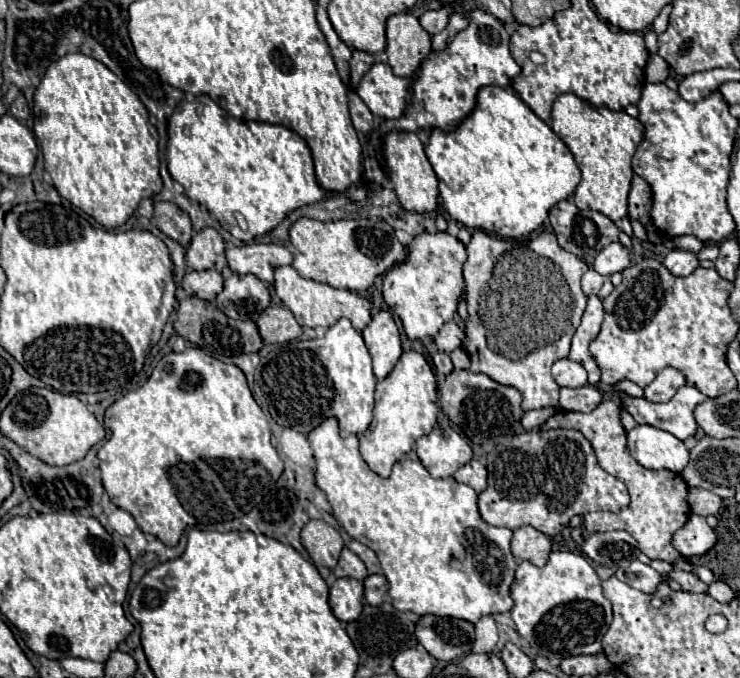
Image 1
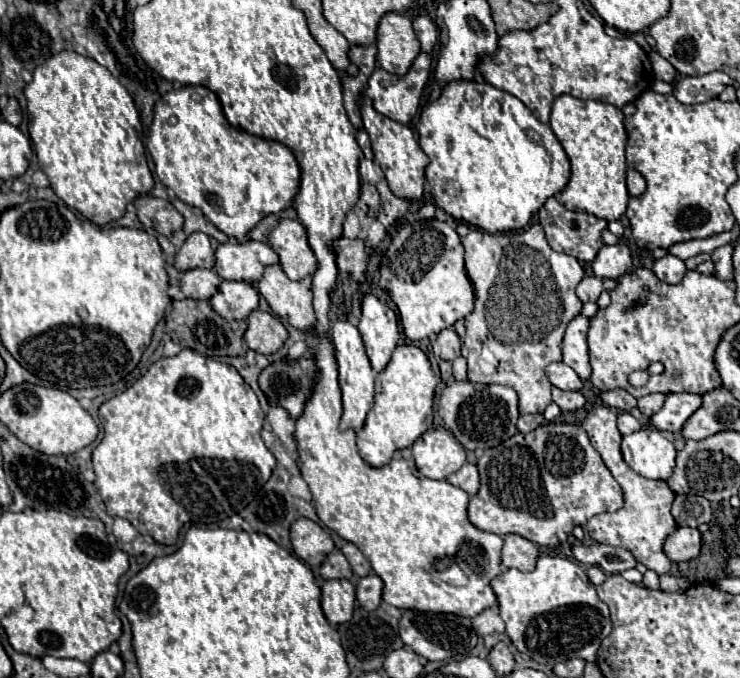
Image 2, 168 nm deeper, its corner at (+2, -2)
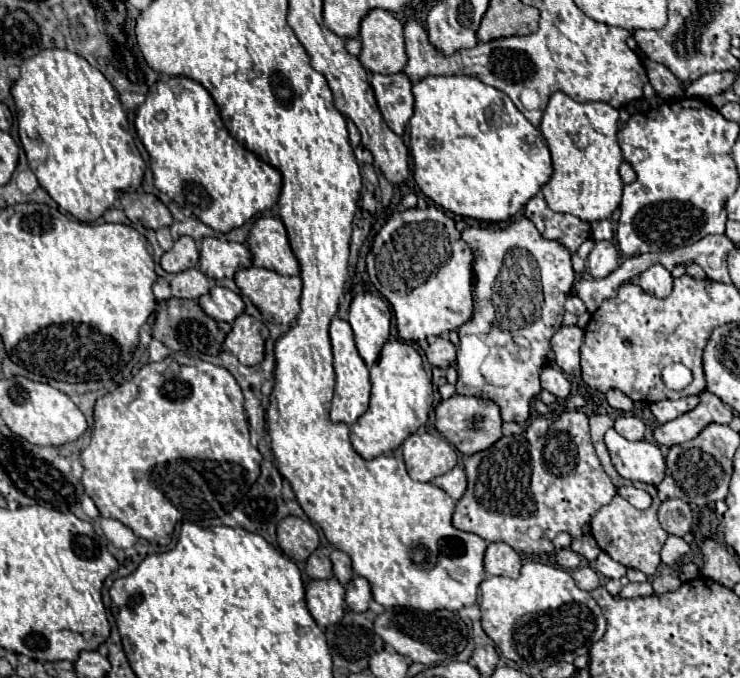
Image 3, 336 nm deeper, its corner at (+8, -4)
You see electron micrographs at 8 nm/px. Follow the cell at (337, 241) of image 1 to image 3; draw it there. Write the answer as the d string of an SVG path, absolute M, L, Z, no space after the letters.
M257 218L247 236L247 246L251 250L255 266L273 270L283 276L299 276L299 264L291 252L281 218Z

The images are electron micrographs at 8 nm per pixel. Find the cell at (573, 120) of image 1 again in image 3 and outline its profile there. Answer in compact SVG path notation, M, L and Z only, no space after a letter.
M555 92L543 112L539 130L547 140L553 160L553 174L541 188L547 206L553 212L573 214L589 224L611 218L613 210L621 204L623 192L619 178L623 158L617 144L619 110L605 102L581 104L563 92Z

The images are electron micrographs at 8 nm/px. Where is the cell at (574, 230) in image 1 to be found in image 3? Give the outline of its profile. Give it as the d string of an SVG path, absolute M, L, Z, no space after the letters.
M537 192L523 208L523 214L537 226L537 230L541 232L543 238L549 238L549 240L559 240L565 248L569 248L573 252L573 270L577 274L583 272L585 268L585 260L577 256L577 248L591 238L591 232L589 232L589 224L579 220L577 216L571 216L571 214L559 214L559 212L553 212L543 194Z

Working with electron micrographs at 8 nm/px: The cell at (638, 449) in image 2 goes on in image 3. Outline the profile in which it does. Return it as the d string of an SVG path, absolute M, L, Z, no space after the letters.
M613 428L605 434L605 444L609 448L615 470L627 478L657 486L665 478L665 458L657 444L639 440L629 442L619 436Z

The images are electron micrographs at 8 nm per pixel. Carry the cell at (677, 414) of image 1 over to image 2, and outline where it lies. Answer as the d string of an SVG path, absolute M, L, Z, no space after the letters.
M667 394L663 408L651 416L651 426L661 432L681 432L699 406L699 394Z

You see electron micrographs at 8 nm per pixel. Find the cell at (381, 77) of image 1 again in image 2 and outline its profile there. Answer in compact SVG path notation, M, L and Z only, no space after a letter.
M421 52L421 54L415 58L413 66L409 68L409 72L407 72L403 78L401 78L401 76L395 76L395 74L389 74L389 72L385 72L383 68L377 68L377 70L371 74L369 82L367 82L365 96L373 102L373 108L375 108L379 114L383 114L383 116L387 116L387 118L391 118L391 120L395 120L395 122L407 124L407 122L417 114L417 110L419 110L419 100L421 100L425 82L429 80L431 62L433 62L433 54Z

